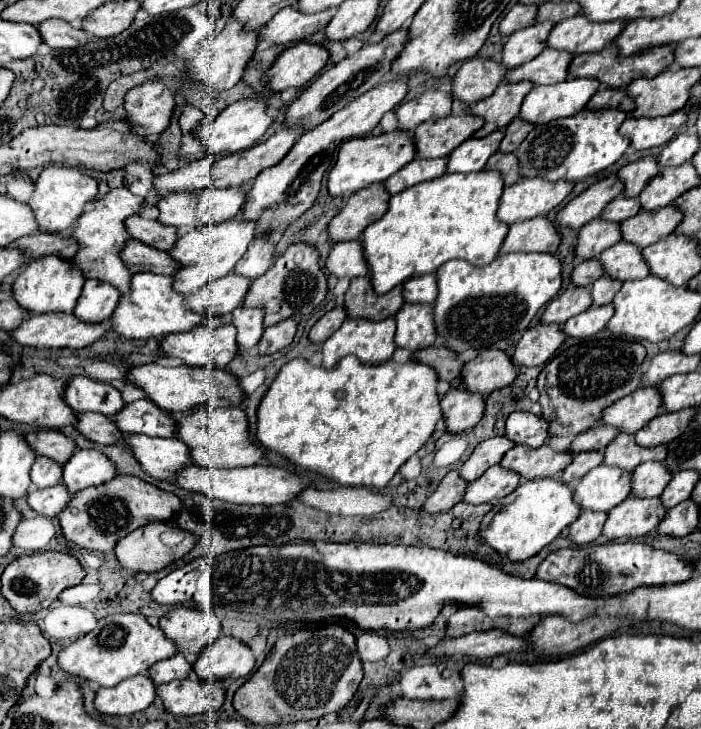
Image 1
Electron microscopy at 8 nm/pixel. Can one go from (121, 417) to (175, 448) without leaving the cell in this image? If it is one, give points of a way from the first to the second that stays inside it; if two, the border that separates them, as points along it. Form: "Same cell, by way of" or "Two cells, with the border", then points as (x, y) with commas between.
Two cells, with the border (125, 435), (143, 434), (164, 438), (171, 438), (177, 436)

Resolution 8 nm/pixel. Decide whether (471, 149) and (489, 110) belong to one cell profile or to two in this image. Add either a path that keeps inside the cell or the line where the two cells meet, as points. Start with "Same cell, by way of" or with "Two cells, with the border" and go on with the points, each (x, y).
Two cells, with the border (474, 136), (476, 138), (483, 138), (487, 137), (487, 135), (490, 135), (491, 133), (494, 133), (495, 131), (504, 130)

